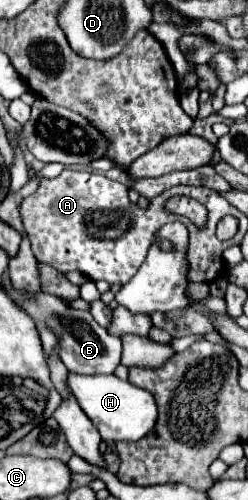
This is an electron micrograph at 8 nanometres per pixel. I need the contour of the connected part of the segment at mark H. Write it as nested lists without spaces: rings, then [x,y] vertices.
[[[75,375],[69,377],[69,387],[73,395],[77,397],[81,409],[85,415],[93,421],[93,425],[99,429],[103,441],[139,441],[151,429],[157,421],[157,405],[151,393],[145,389],[139,389],[131,385],[129,381],[121,381],[115,375]]]

